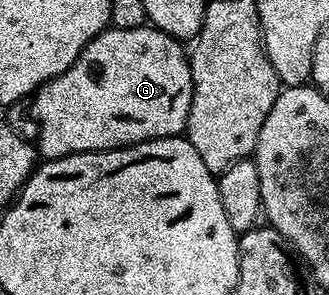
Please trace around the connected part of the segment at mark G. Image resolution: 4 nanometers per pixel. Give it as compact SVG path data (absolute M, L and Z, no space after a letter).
M152 25L136 27L135 29L119 29L110 26L99 34L79 53L77 60L61 75L54 79L48 79L42 87L38 87L31 99L31 113L37 120L36 150L42 160L58 159L64 155L78 155L84 151L114 151L120 147L133 147L137 143L146 143L148 139L172 139L180 136L187 125L187 117L191 109L191 97L193 96L193 78L189 68L189 55L180 42L172 39L167 33L158 31Z

